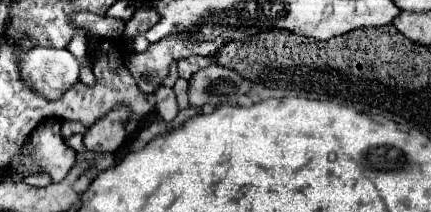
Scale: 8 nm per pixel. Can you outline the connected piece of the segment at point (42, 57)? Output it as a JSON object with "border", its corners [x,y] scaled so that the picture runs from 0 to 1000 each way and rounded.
{"border":[[[86,217],[86,226],[49,255],[49,358],[95,453],[137,462],[155,425],[155,406],[169,406],[169,387],[183,377],[183,292],[174,283],[174,264],[160,236]]]}

